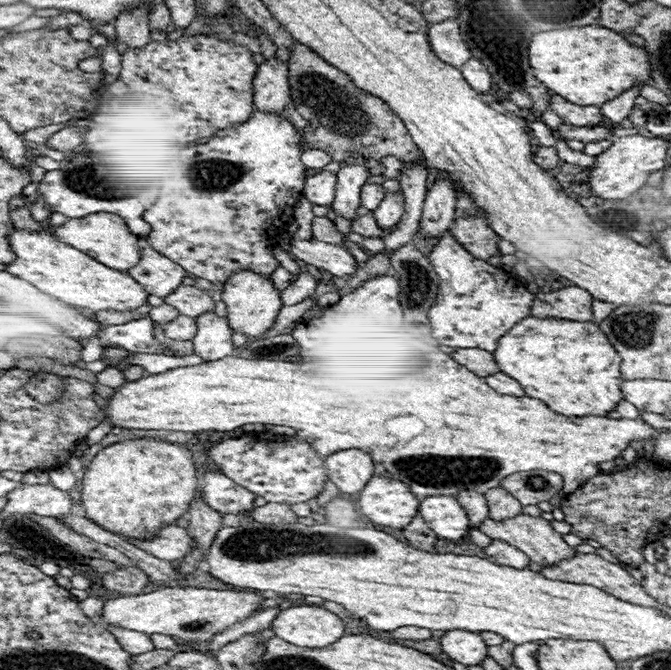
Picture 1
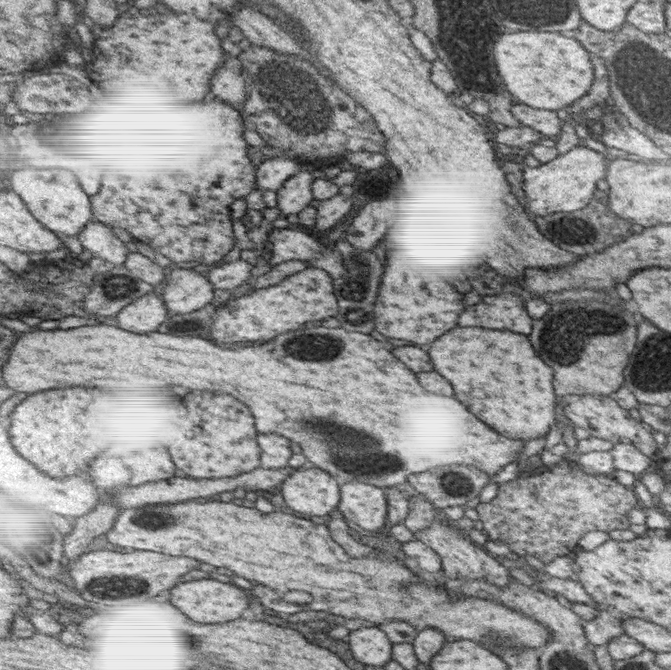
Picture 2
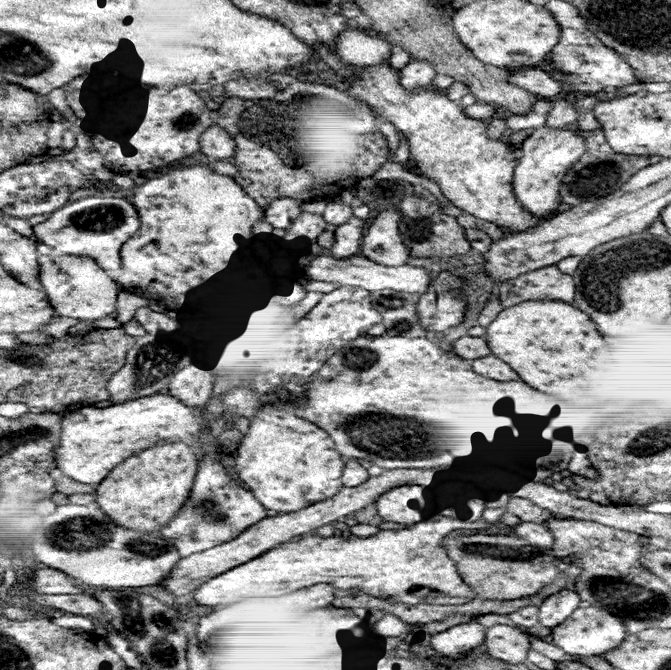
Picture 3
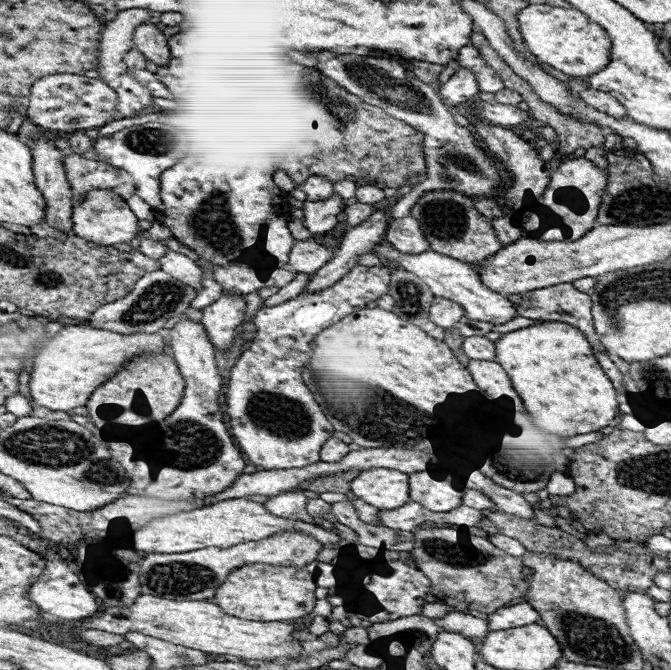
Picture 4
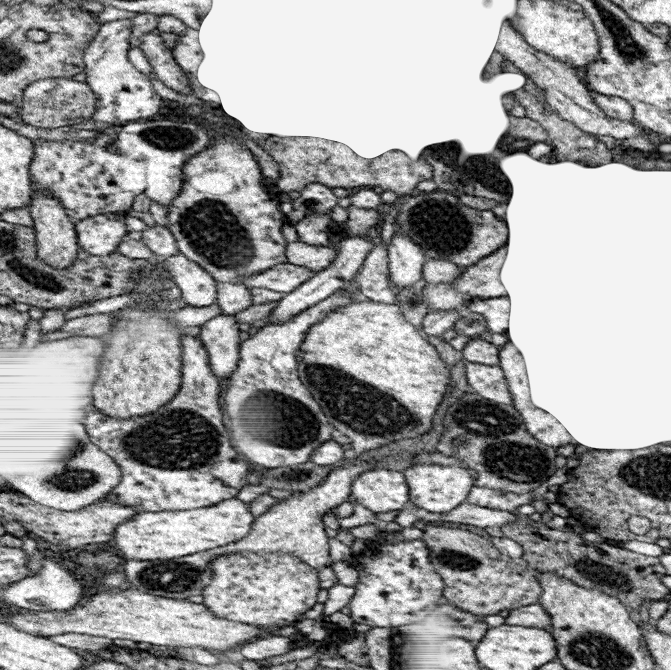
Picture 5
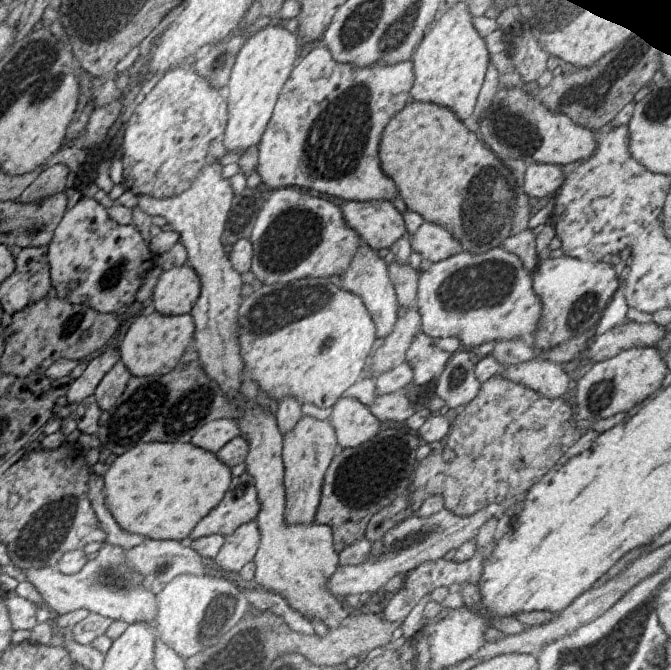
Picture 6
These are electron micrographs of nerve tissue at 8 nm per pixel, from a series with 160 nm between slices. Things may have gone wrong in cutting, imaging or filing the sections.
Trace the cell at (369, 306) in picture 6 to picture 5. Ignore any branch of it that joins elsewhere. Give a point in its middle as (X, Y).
(349, 260)

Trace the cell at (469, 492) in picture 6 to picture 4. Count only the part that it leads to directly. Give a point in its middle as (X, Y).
(323, 129)

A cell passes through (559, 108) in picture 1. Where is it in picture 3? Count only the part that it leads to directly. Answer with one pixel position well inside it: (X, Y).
(538, 80)

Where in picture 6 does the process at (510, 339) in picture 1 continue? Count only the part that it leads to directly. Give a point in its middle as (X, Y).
(158, 493)

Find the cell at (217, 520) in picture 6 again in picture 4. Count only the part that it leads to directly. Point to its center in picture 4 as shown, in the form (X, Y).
(449, 278)

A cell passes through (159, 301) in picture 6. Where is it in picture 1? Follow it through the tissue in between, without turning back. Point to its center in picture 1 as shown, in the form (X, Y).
(386, 501)

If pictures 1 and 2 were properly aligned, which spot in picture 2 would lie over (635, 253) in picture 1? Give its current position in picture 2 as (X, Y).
(578, 264)

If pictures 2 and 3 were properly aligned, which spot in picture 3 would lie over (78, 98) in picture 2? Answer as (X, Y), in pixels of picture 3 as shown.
(76, 179)

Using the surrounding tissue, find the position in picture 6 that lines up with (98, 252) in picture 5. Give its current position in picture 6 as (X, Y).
(533, 179)

